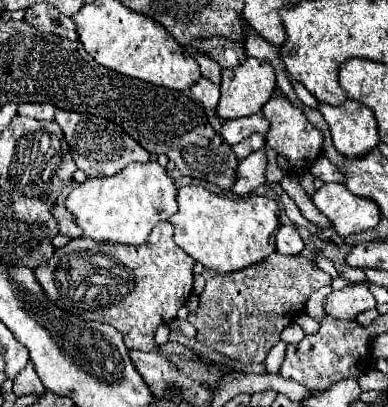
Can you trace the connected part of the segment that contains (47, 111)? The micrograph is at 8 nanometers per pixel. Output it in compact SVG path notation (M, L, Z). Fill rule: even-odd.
M19 103L19 113L33 117L33 119L53 121L55 105L51 105L51 103Z

